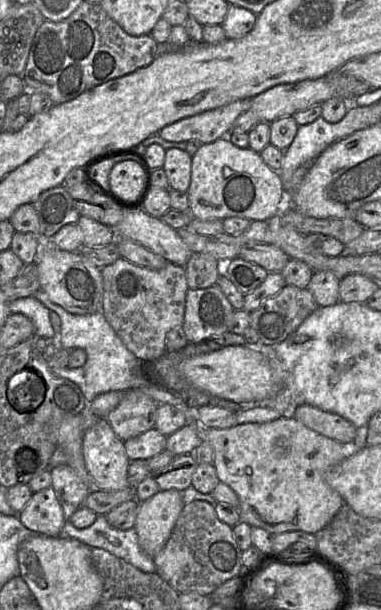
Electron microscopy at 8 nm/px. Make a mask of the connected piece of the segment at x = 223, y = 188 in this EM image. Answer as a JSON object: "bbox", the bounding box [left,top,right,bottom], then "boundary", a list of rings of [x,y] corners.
{"bbox":[187,137,286,221],"boundary":[[[228,137],[204,143],[192,156],[191,181],[187,191],[189,212],[201,221],[246,218],[266,220],[282,212],[286,194],[278,171],[271,169],[260,153],[235,146]]]}

